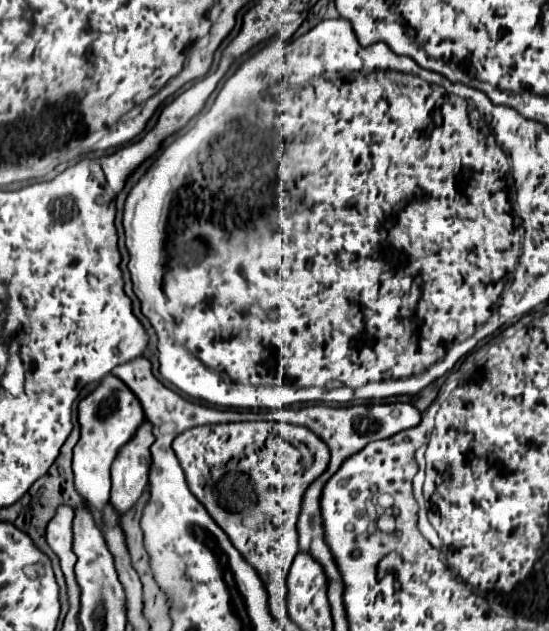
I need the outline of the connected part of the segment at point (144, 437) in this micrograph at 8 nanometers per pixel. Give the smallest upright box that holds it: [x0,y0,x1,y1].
[111,421,153,517]

